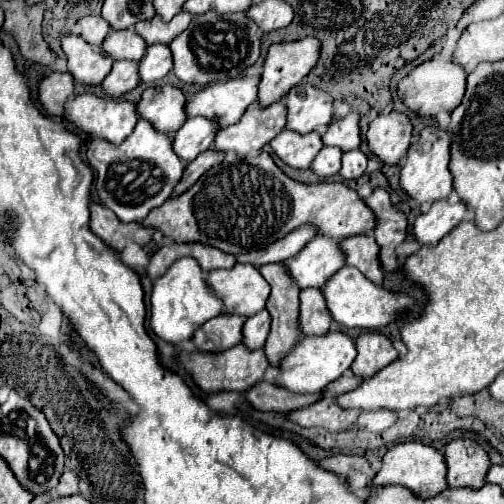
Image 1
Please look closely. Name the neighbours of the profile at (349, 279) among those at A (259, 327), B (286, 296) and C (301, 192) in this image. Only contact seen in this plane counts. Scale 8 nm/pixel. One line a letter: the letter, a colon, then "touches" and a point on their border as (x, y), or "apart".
A: apart
B: apart
C: apart

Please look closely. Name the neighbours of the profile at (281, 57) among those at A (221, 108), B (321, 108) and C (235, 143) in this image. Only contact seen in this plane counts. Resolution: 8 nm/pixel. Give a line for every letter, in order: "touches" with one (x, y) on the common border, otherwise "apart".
A: touches (257, 87)
B: touches (290, 89)
C: touches (268, 105)

